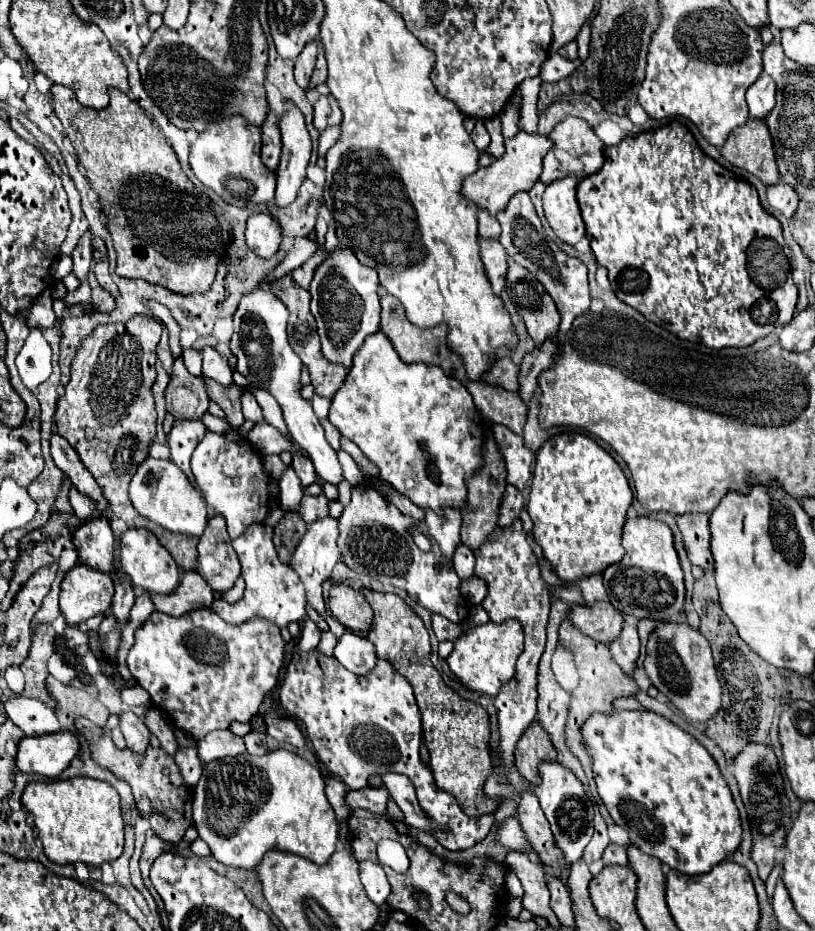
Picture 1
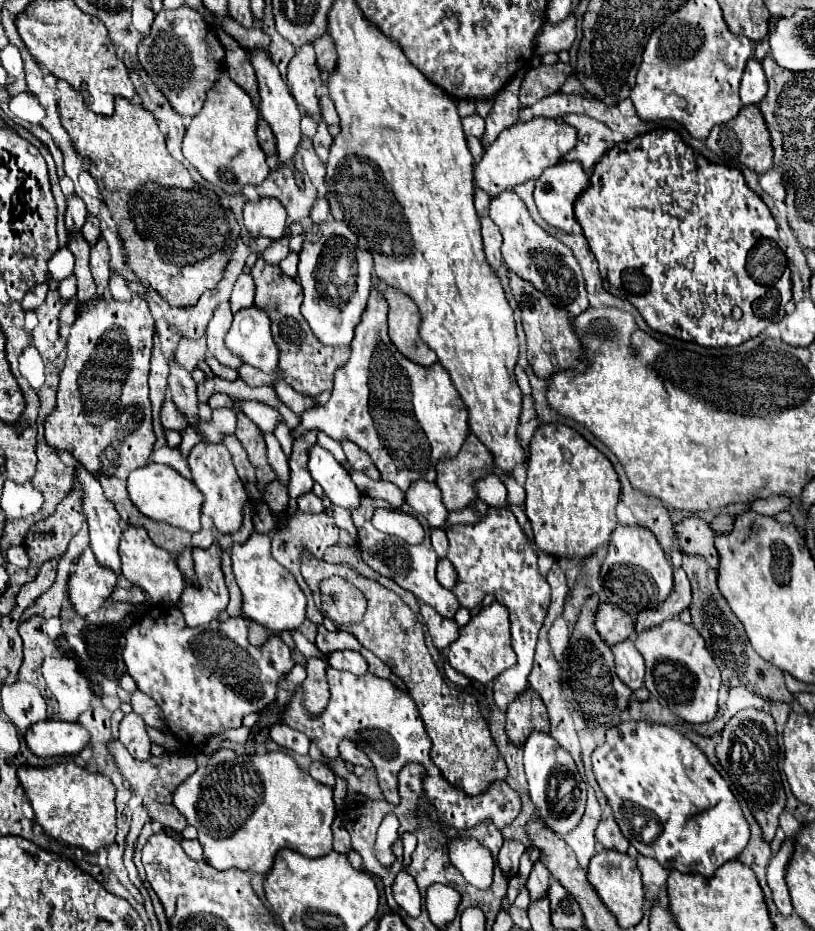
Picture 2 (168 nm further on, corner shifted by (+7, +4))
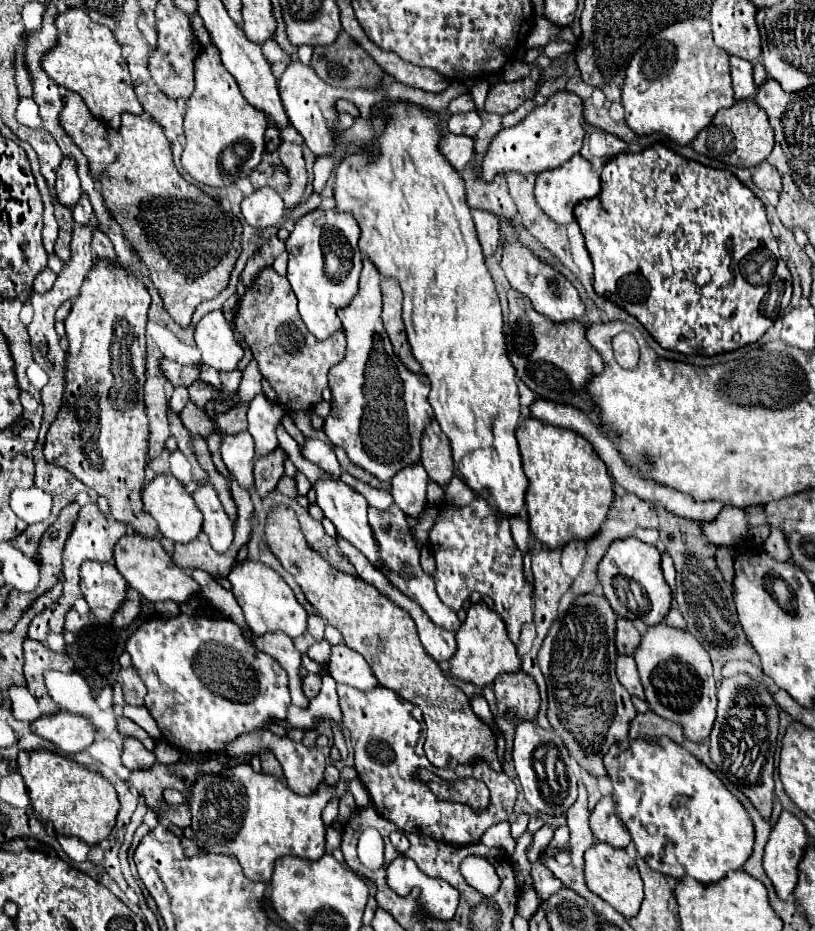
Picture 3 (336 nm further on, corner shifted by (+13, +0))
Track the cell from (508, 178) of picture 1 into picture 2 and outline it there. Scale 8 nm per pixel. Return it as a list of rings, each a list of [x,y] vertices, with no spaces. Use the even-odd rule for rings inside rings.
[[[534,118],[530,122],[516,122],[500,132],[500,136],[486,148],[482,160],[474,164],[474,186],[488,196],[498,196],[508,188],[516,188],[528,180],[536,180],[548,166],[554,166],[576,144],[576,130],[558,120]]]

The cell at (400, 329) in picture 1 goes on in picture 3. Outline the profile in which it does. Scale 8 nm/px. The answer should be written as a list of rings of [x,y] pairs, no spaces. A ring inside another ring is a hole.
[[[394,278],[382,280],[382,320],[388,332],[388,338],[394,346],[394,354],[402,360],[402,364],[410,372],[420,372],[420,364],[414,360],[410,352],[410,344],[406,344],[406,332],[402,328],[402,290]]]

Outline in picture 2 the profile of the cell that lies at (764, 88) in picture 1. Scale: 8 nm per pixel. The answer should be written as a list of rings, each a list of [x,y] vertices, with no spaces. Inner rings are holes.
[[[750,58],[740,84],[740,100],[744,106],[758,104],[766,96],[766,92],[768,92],[768,82],[766,82],[764,70],[758,60]]]

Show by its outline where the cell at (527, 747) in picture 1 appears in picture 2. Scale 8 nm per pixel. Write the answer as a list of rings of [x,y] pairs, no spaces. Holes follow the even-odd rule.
[[[528,688],[508,706],[506,736],[516,748],[524,746],[528,732],[548,732],[548,728],[548,712],[534,690]]]

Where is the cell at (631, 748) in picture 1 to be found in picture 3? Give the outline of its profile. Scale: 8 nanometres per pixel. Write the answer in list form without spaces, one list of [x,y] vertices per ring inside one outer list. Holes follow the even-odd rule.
[[[660,738],[658,744],[632,740],[628,750],[612,746],[604,758],[604,766],[614,784],[620,820],[628,828],[642,860],[650,868],[678,880],[692,876],[702,884],[712,884],[722,880],[730,870],[740,870],[750,858],[754,846],[754,826],[750,814],[742,802],[722,784],[722,780],[680,744],[672,742],[670,738]]]

